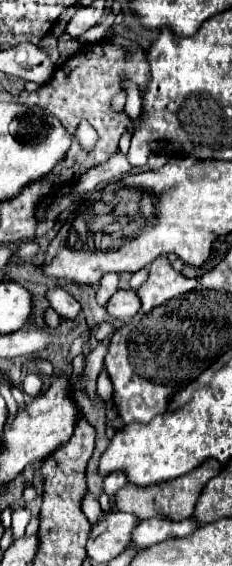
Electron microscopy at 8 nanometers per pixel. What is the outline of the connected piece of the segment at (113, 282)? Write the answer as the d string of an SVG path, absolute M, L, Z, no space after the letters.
M107 273L103 279L101 279L101 287L97 291L97 303L99 305L105 305L109 301L109 297L117 291L117 283L119 283L119 275L117 273Z

